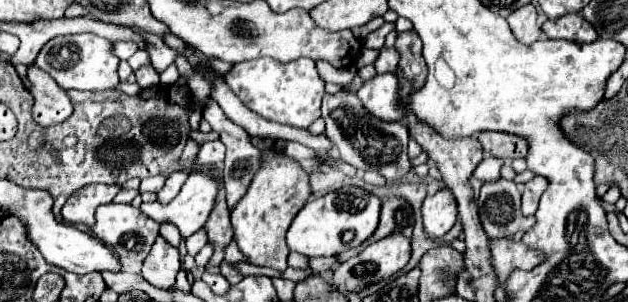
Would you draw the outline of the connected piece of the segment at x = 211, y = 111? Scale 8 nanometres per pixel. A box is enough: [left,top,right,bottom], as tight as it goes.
[203,99,261,209]

